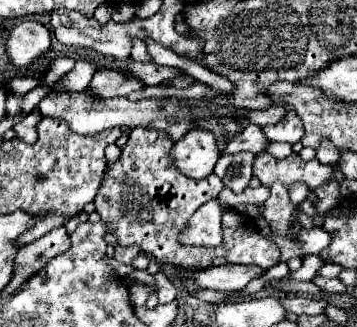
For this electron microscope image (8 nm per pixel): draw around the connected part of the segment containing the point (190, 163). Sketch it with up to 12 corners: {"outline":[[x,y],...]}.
{"outline":[[194,129],[174,143],[180,173],[206,179],[220,151],[210,131]]}

